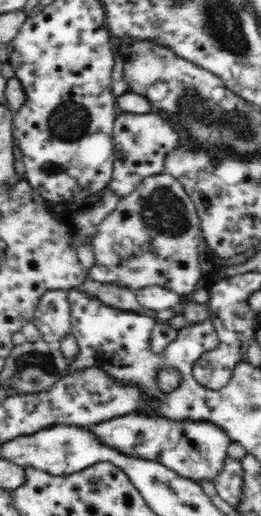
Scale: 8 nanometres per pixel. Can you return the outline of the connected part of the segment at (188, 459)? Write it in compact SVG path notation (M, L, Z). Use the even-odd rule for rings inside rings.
M130 413L89 427L105 445L141 459L153 460L176 471L181 477L211 481L223 469L227 448L231 443L228 435L211 422L197 422L192 419L174 421L157 415Z

